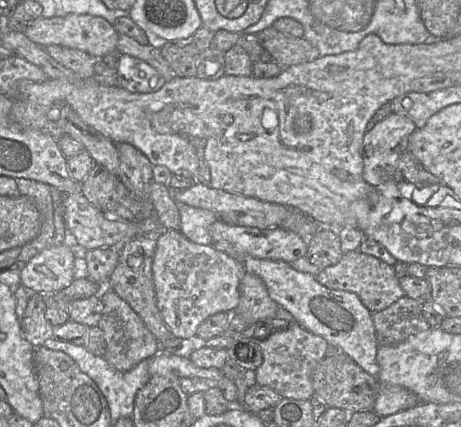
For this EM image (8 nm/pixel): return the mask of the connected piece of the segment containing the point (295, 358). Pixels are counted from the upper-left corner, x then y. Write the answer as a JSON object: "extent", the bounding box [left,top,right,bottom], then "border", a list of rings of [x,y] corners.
{"extent":[182,318,329,400],"border":[[[265,318],[234,335],[222,334],[209,339],[202,339],[196,335],[190,340],[182,341],[187,341],[184,353],[188,353],[202,347],[227,349],[242,338],[256,339],[262,351],[263,362],[254,370],[256,385],[267,386],[283,398],[310,400],[313,397],[312,373],[318,362],[327,355],[329,343],[322,336],[313,334],[297,322]]]}

